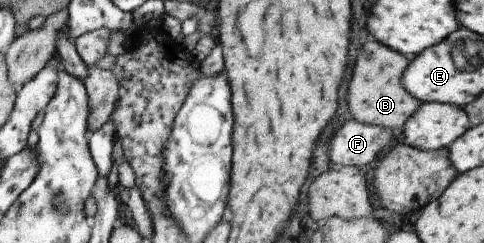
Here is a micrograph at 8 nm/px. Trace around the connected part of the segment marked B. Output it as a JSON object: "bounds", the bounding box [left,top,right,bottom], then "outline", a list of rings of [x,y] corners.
{"bounds":[349,39,422,130],"outline":[[[371,39],[357,59],[349,89],[349,111],[355,120],[387,129],[403,130],[404,125],[422,104],[403,85],[404,71],[410,65],[411,57],[391,49],[383,42]]]}

